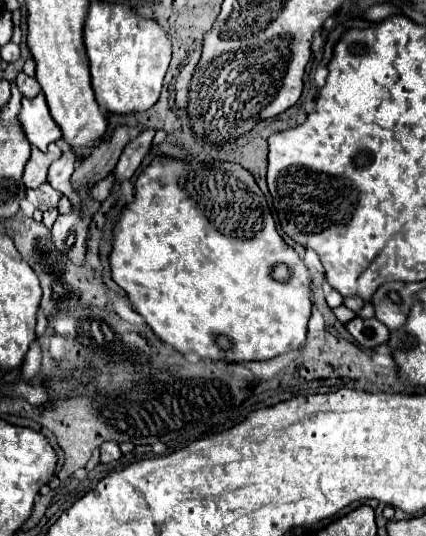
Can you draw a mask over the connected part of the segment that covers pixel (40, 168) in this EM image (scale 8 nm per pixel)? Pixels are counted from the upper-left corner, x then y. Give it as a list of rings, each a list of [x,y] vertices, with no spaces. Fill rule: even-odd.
[[[55,143],[49,145],[49,151],[47,151],[47,153],[43,153],[43,151],[39,151],[37,147],[33,147],[33,149],[31,149],[31,157],[29,157],[27,165],[25,165],[25,173],[23,173],[23,183],[25,183],[25,187],[37,189],[41,183],[45,183],[45,179],[47,179],[47,169],[49,169],[49,165],[51,165],[59,155],[61,155],[61,149],[59,149]]]

